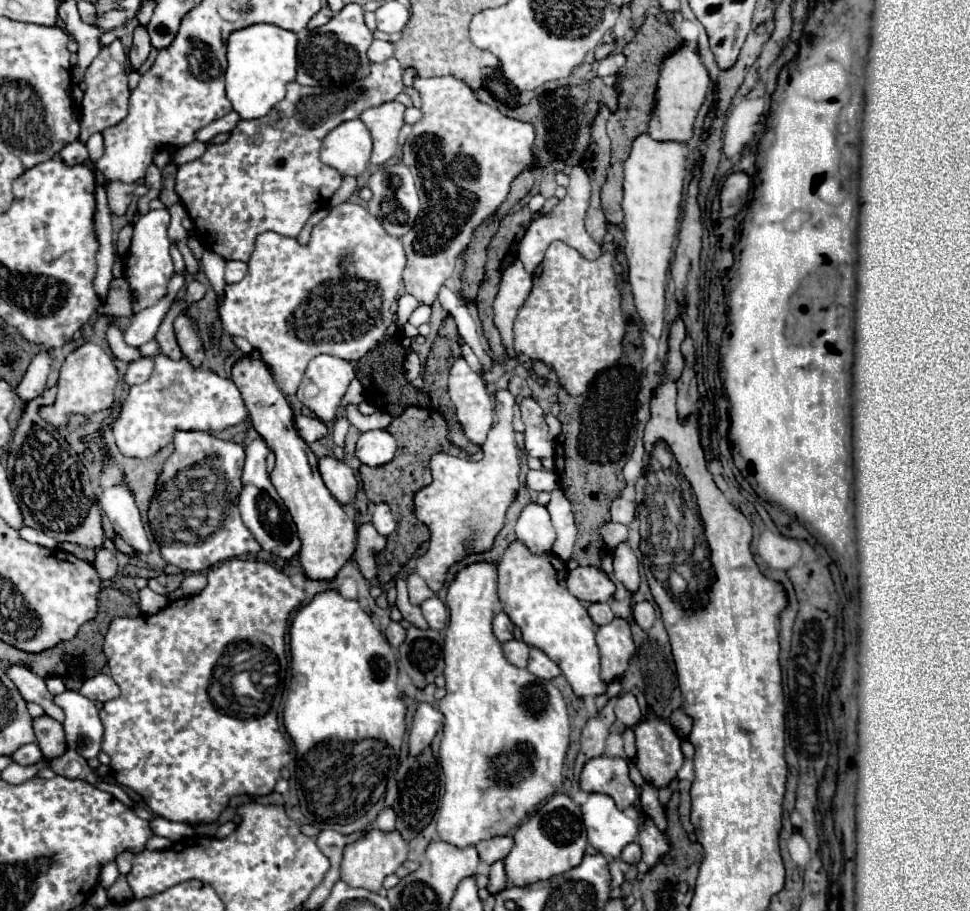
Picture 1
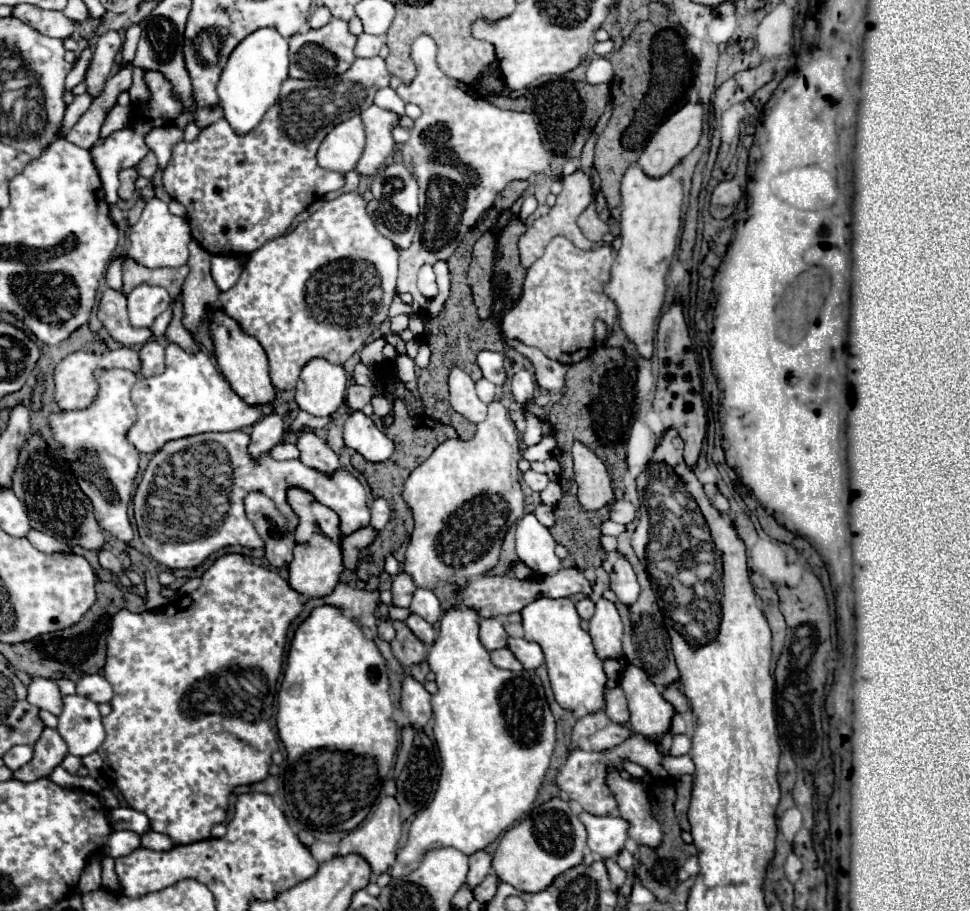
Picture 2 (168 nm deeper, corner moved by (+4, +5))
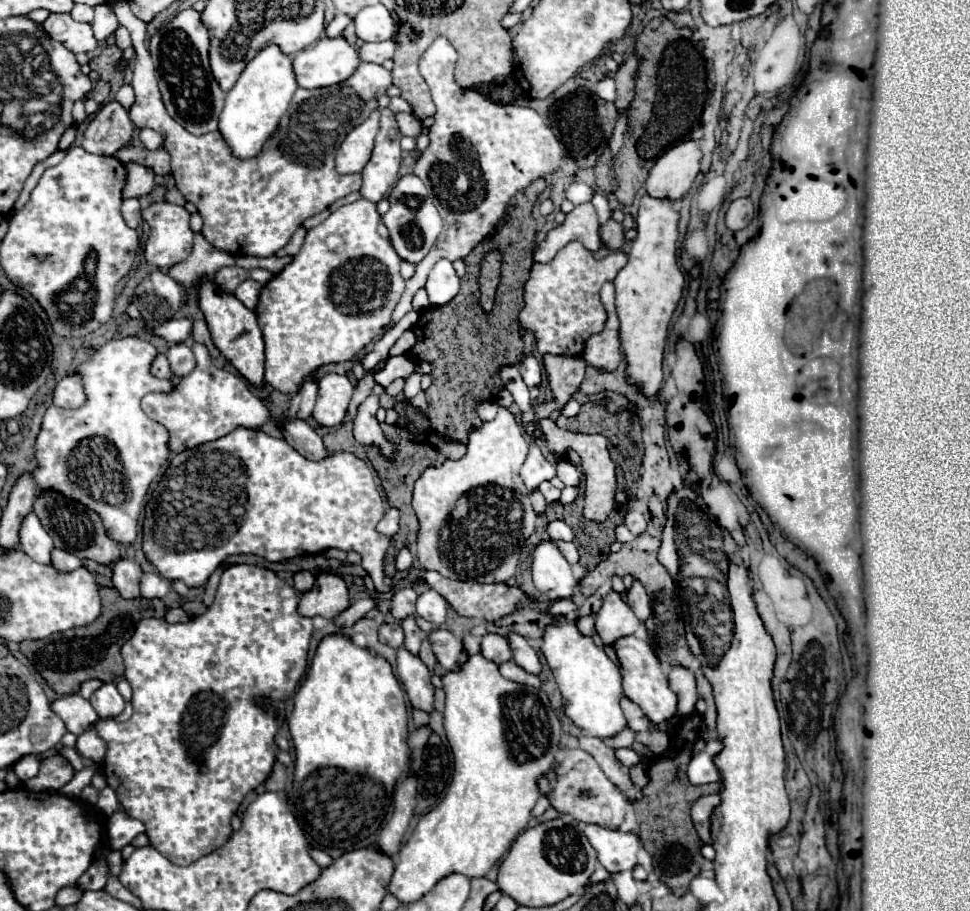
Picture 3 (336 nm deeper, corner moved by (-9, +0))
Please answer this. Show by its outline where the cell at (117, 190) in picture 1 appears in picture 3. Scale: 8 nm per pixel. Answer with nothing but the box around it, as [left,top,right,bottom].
[123,163,155,197]

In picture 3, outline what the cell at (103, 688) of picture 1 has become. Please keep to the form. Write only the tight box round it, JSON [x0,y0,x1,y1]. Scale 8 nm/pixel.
[89,683,125,717]

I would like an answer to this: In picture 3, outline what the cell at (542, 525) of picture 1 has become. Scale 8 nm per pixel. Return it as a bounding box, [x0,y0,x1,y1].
[533,541,577,603]

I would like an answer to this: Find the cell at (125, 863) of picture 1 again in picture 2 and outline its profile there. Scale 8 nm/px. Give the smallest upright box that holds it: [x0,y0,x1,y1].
[102,830,142,858]

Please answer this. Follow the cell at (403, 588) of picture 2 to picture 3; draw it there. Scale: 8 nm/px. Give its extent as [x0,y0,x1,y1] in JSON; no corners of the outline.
[391,587,417,619]

